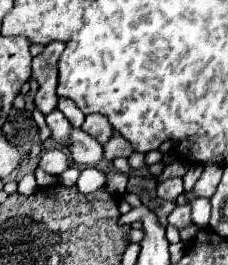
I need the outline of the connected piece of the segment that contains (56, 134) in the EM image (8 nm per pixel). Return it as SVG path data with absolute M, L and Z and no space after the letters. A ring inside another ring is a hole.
M56 108L56 110L52 110L52 112L46 116L46 122L48 122L50 130L52 130L52 138L54 138L58 144L68 146L68 134L70 134L70 130L72 130L68 118L64 118L64 114Z

